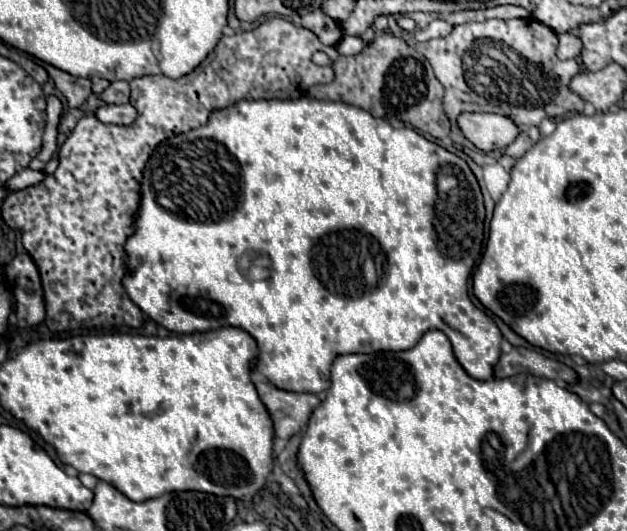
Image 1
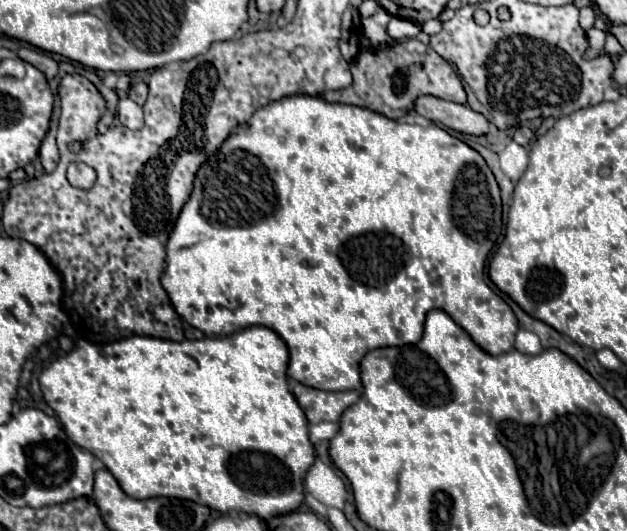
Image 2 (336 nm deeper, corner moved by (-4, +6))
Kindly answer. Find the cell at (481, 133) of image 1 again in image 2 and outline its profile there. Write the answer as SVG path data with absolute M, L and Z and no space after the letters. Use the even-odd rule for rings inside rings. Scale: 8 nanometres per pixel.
M432 95L416 99L416 113L432 123L442 123L460 133L476 137L490 133L490 121L484 115L472 111L468 105L442 101Z

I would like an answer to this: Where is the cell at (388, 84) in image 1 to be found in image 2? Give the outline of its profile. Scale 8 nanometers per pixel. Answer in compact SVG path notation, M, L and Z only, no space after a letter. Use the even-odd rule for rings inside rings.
M416 39L396 41L386 49L364 51L350 63L350 69L354 75L354 83L340 91L324 91L322 97L326 101L366 107L390 119L400 119L400 111L412 111L416 99L422 95L434 95L462 105L466 103L466 93L458 73L450 67L448 61L432 51L430 45L424 45Z

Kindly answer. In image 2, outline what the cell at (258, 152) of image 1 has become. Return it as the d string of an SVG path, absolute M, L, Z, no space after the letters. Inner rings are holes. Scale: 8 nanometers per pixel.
M290 95L260 107L248 121L236 125L222 147L200 165L190 199L182 207L174 229L166 243L166 269L162 273L162 287L166 289L176 313L204 335L230 335L250 325L264 325L276 331L288 345L288 377L324 391L360 391L360 359L378 347L414 345L422 339L424 317L428 309L444 309L470 337L490 355L502 355L512 349L518 321L510 305L498 297L484 281L484 263L502 231L502 205L496 179L480 153L448 135L438 125L408 125L388 119L376 111L344 103L328 103L322 97Z

